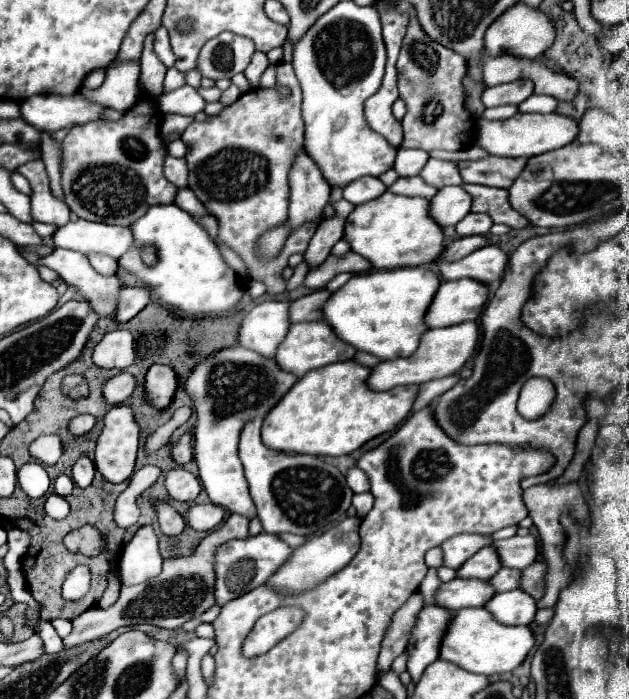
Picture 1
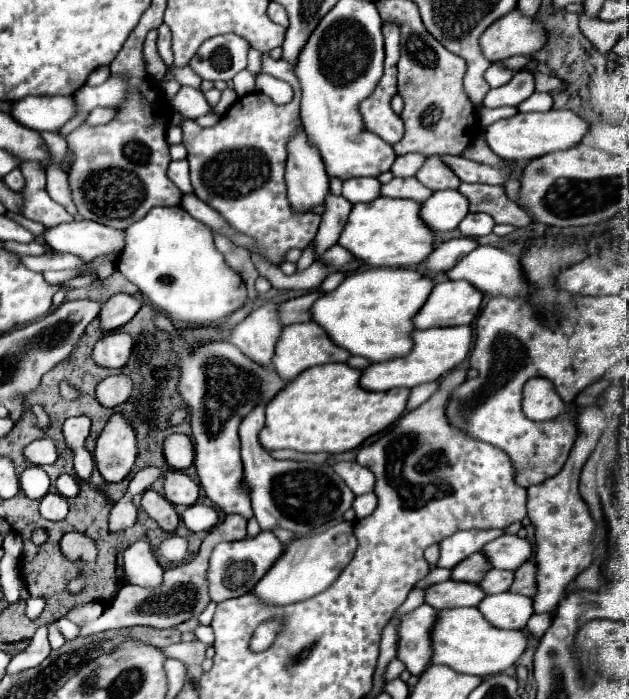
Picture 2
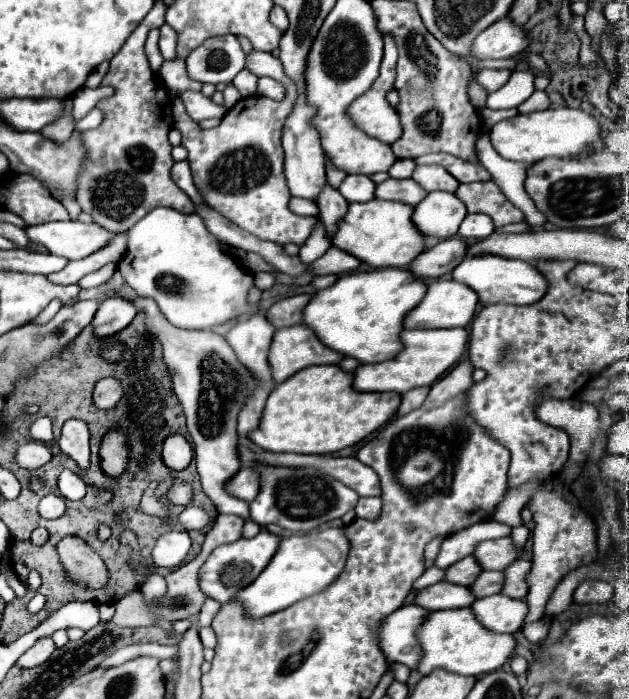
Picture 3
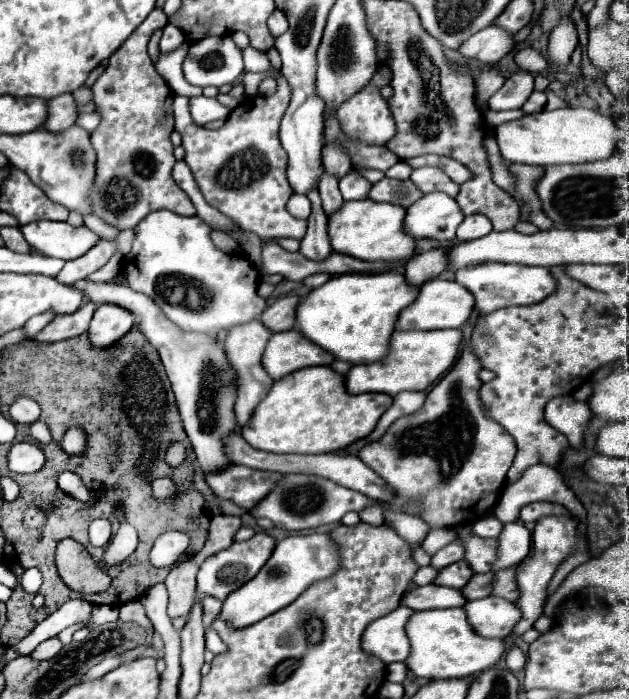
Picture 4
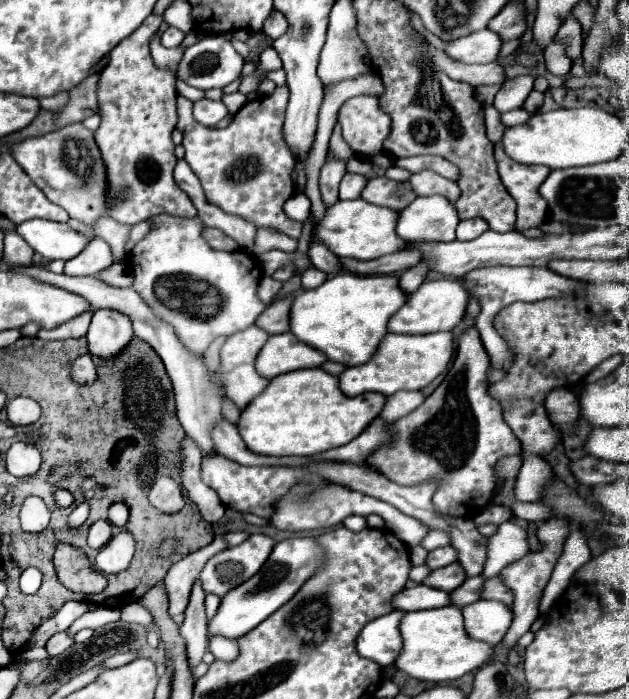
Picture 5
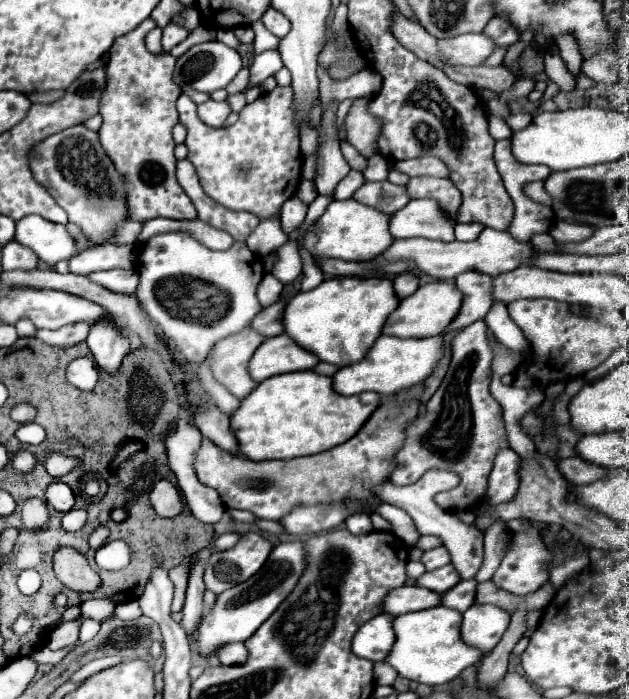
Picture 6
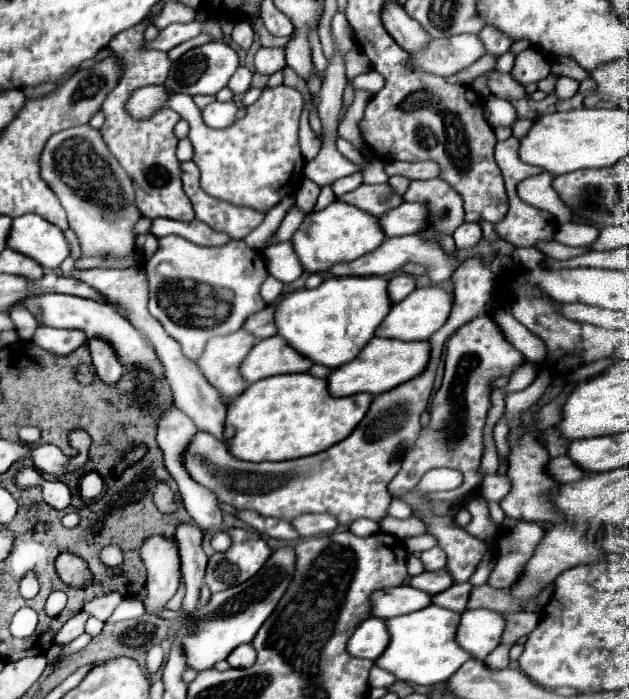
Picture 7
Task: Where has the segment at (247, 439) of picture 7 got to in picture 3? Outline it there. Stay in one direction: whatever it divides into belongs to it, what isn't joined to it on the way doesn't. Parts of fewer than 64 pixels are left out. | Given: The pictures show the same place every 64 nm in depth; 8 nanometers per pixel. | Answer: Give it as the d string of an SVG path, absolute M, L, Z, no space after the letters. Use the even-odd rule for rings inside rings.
M308 366L270 392L266 406L262 410L262 420L256 430L248 434L248 440L258 448L268 452L296 452L296 454L332 454L346 446L358 444L380 426L384 426L390 416L398 410L400 394L394 392L356 392L352 390L352 374L342 372L338 366Z

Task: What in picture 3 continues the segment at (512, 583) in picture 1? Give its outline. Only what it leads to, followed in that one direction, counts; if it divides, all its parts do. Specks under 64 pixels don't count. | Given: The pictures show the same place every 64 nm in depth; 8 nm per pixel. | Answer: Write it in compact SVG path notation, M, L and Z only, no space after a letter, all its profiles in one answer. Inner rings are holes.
M480 572L480 576L474 580L472 594L476 598L484 598L484 596L492 596L498 594L504 582L504 574L502 572Z

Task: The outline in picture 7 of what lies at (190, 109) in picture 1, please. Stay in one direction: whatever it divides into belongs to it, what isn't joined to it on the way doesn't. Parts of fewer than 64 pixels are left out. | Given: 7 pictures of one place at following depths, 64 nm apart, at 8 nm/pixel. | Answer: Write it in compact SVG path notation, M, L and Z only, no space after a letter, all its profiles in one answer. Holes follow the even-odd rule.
M212 102L202 110L202 118L210 128L228 128L236 122L238 106L234 102Z

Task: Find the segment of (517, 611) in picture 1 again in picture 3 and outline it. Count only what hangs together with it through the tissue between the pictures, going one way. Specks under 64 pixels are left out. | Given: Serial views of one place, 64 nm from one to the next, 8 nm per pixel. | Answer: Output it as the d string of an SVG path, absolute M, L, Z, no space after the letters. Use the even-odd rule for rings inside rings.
M502 594L480 598L470 608L476 620L484 624L484 628L492 632L508 632L508 634L520 630L524 616L528 612L524 600L514 600Z

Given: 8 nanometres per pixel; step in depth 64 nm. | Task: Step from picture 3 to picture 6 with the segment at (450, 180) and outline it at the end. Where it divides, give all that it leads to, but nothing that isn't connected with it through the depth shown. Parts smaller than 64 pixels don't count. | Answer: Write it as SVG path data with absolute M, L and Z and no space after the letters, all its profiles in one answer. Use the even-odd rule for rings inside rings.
M420 176L420 178L410 178L406 192L410 198L434 198L440 208L456 220L462 196L460 190L448 180L448 178L430 178L430 176Z

